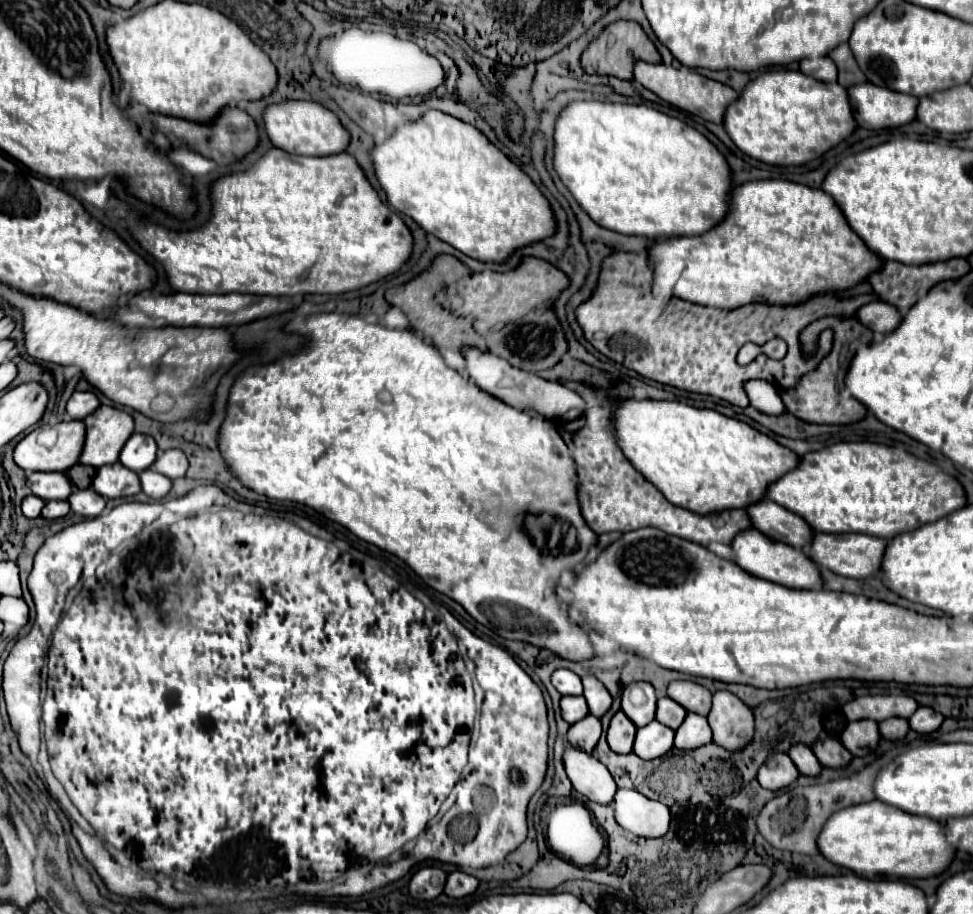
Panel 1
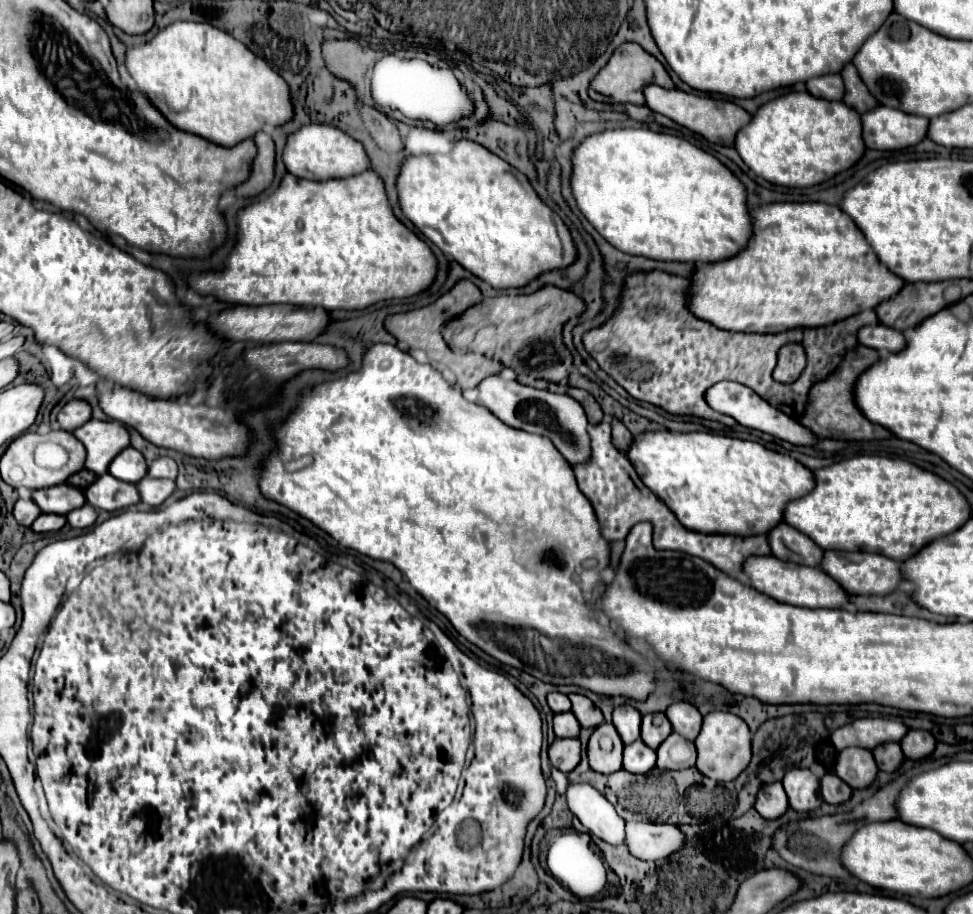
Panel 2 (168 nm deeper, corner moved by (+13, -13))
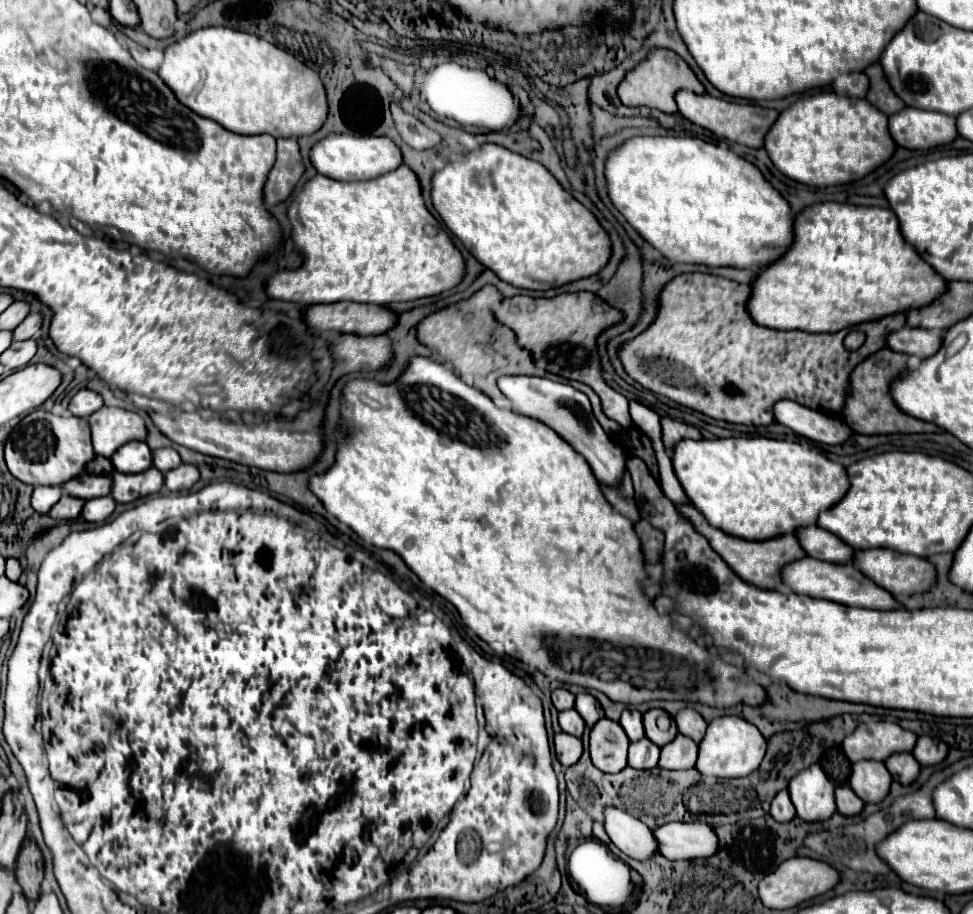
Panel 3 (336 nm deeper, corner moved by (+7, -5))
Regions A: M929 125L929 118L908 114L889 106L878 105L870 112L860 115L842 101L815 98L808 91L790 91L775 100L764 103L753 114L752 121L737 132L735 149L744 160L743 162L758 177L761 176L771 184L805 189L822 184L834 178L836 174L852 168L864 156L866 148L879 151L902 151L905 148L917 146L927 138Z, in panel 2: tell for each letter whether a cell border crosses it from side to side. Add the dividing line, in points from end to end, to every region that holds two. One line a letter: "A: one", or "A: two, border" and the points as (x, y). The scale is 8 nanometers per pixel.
A: two, border (861, 115), (861, 134), (866, 147)

